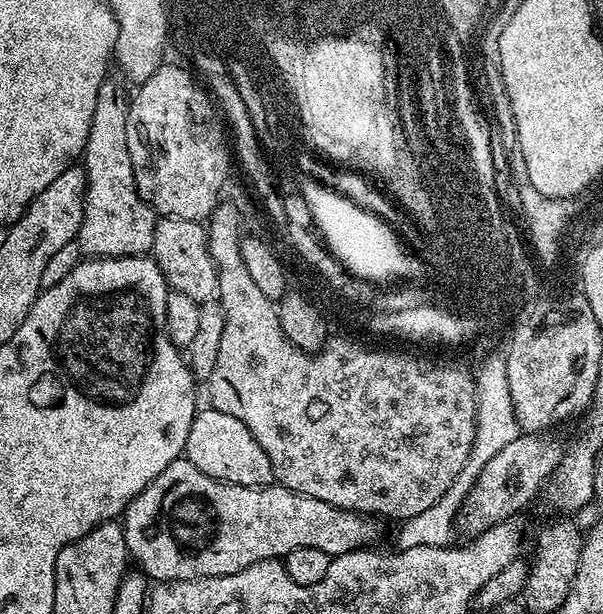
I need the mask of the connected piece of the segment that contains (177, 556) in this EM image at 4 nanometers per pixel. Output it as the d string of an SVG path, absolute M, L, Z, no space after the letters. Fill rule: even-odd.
M187 457L175 458L169 466L162 468L158 476L142 492L138 492L136 499L130 503L122 515L122 525L124 527L124 539L128 549L128 557L133 563L136 562L141 571L149 579L156 582L173 582L174 580L190 580L191 578L213 578L214 576L226 576L234 572L242 572L250 564L258 564L262 560L271 558L280 560L284 555L294 552L294 548L318 548L318 552L326 552L333 556L345 554L351 550L362 550L373 545L372 541L380 534L381 523L375 517L366 514L356 514L352 510L343 510L334 504L326 504L326 500L314 500L314 496L306 496L294 492L290 488L279 484L269 484L267 486L240 486L237 482L219 482L216 478L206 476L194 464L189 462Z

